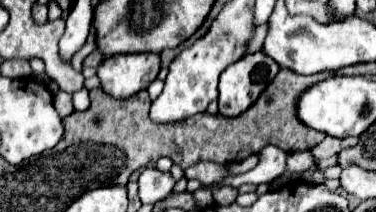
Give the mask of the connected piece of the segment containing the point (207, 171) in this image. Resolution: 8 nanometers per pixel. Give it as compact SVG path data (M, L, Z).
M251 156L239 164L213 164L213 162L197 162L193 164L191 168L185 170L185 178L191 180L191 178L197 178L203 186L211 186L215 182L219 182L223 176L227 174L241 174L241 172L247 172L251 168L255 168L259 162L259 156Z

